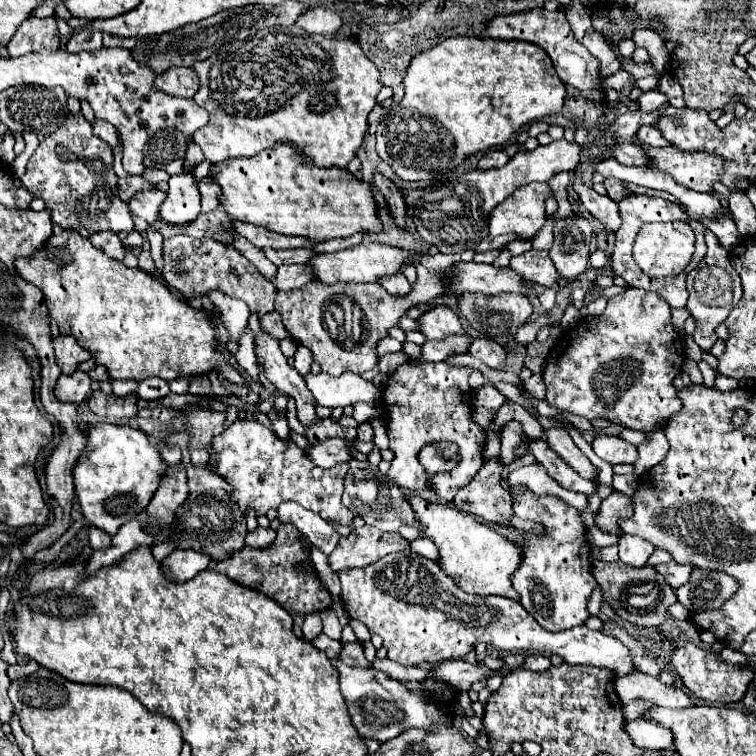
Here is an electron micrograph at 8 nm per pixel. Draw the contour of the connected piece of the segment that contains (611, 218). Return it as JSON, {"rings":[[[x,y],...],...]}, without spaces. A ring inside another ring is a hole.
{"rings":[[[576,176],[574,182],[572,182],[572,188],[574,192],[578,194],[578,198],[582,200],[584,208],[604,224],[606,232],[612,232],[616,234],[618,228],[620,228],[620,216],[618,216],[618,206],[616,202],[610,198],[610,196],[602,196],[598,192],[594,192],[592,188],[584,186],[584,182]]]}

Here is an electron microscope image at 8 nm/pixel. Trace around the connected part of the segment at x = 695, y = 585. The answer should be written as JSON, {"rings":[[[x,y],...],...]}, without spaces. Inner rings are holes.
{"rings":[[[692,570],[690,582],[676,592],[676,598],[690,612],[704,612],[722,606],[722,602],[726,602],[726,598],[730,598],[736,590],[738,582],[734,582],[728,574]]]}

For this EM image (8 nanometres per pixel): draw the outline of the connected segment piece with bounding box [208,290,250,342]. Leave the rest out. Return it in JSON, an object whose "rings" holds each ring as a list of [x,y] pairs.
{"rings":[[[214,290],[208,294],[208,298],[214,302],[214,306],[220,310],[220,318],[224,322],[224,328],[232,342],[238,342],[246,330],[250,312],[248,306],[242,300],[232,300],[230,296]]]}

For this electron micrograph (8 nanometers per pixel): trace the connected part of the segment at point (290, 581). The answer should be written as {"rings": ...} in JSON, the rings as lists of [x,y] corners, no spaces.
{"rings":[[[280,524],[280,528],[276,530],[276,540],[268,548],[244,546],[242,550],[238,550],[236,554],[232,554],[230,558],[222,562],[210,562],[210,570],[226,574],[234,582],[240,582],[242,586],[248,586],[252,590],[258,590],[270,596],[284,610],[288,610],[288,614],[294,618],[294,634],[298,638],[302,636],[300,628],[302,628],[306,614],[324,612],[332,606],[332,596],[326,590],[326,586],[320,582],[320,578],[314,574],[314,570],[312,574],[308,574],[306,570],[300,568],[300,562],[304,562],[302,558],[310,558],[308,548],[300,540],[302,536],[304,534],[296,526]]]}

